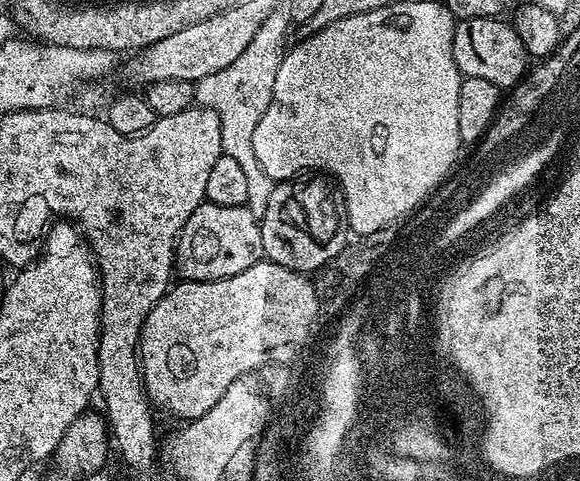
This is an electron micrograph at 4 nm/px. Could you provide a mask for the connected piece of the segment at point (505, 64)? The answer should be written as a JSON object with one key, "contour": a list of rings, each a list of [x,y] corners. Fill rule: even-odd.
{"contour":[[[472,18],[458,20],[454,29],[452,54],[463,77],[484,78],[498,88],[509,90],[525,77],[528,53],[513,23],[502,18]]]}

